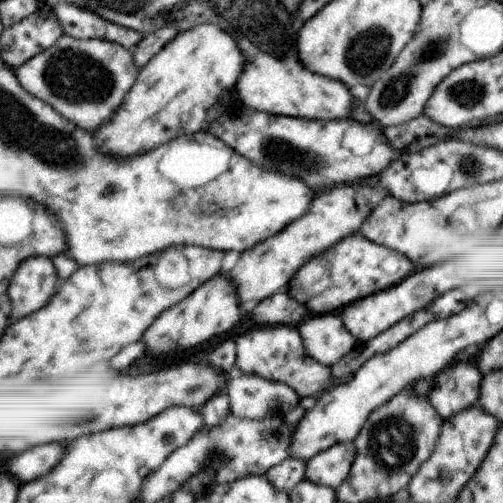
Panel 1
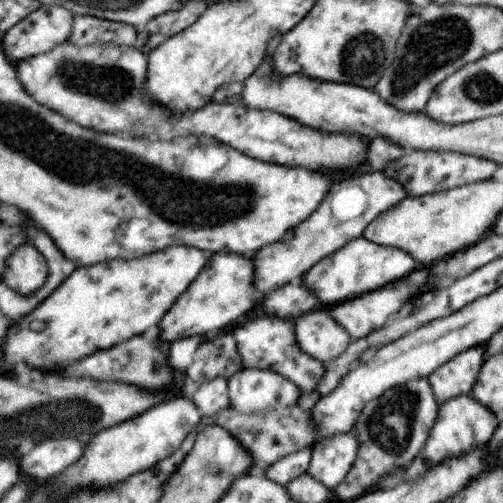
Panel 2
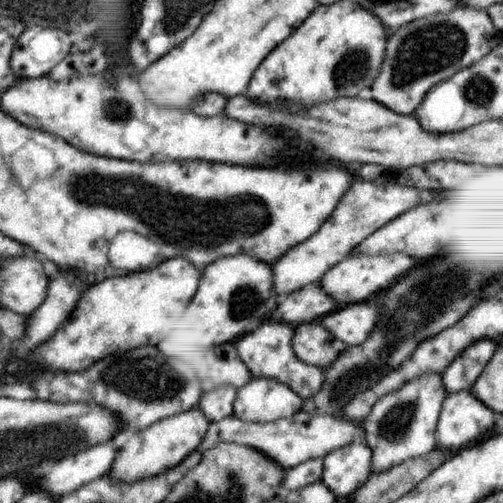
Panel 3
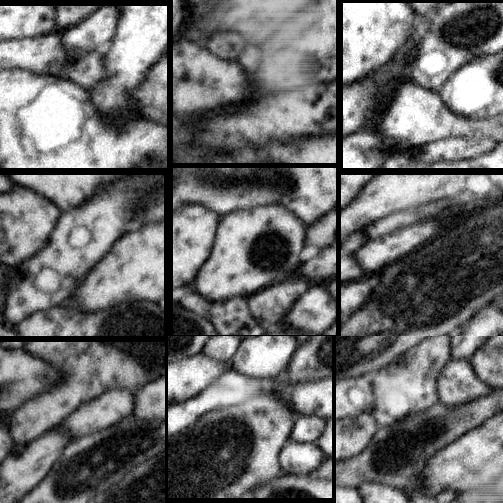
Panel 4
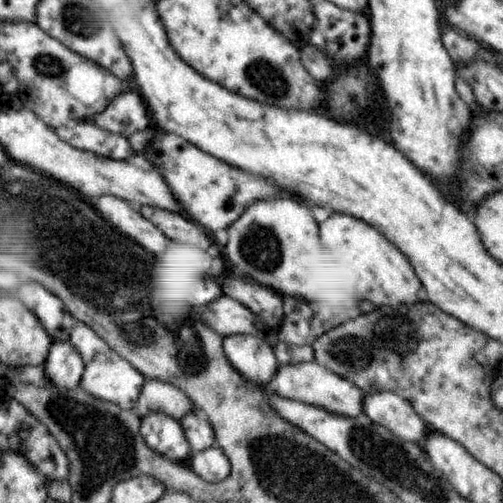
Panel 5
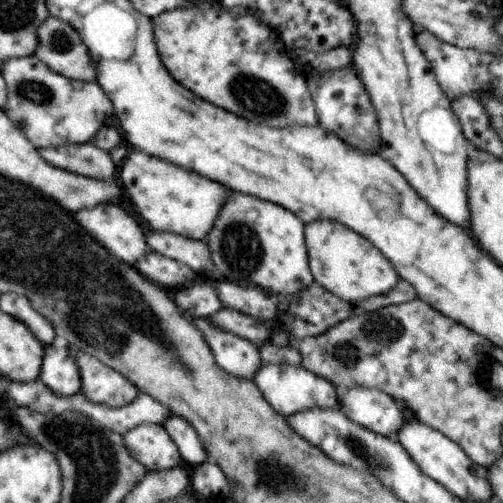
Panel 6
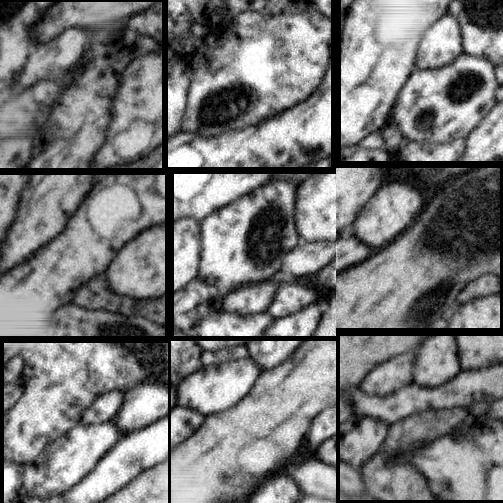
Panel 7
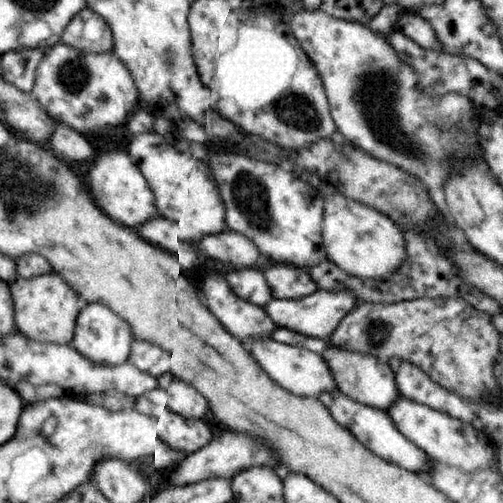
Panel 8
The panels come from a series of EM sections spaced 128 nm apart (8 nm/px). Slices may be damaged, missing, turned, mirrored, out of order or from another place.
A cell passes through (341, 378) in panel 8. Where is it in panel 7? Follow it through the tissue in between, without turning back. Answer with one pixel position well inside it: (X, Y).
(146, 403)

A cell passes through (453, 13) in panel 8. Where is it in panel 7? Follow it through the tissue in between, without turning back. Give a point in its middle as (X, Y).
(21, 62)

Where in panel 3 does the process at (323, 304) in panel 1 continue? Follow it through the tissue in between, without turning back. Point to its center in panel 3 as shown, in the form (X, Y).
(356, 279)

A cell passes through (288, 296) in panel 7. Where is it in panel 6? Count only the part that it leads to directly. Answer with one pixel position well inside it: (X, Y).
(200, 300)

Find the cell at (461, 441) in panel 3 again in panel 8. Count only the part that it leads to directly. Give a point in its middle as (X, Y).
(101, 338)

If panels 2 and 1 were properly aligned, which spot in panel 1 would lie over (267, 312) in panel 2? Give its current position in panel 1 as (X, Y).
(267, 312)

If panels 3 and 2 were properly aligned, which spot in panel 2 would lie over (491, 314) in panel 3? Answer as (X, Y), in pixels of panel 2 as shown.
(489, 309)

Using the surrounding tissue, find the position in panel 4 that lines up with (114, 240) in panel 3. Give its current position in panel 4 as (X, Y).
(126, 201)

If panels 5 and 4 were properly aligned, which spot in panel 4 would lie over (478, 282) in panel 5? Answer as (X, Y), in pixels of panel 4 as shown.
(47, 262)

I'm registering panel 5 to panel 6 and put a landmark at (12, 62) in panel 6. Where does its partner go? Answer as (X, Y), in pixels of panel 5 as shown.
(37, 40)

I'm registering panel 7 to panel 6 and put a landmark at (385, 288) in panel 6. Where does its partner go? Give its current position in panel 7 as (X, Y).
(114, 295)

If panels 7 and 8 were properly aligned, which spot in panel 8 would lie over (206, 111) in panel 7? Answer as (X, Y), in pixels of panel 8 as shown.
(307, 107)

